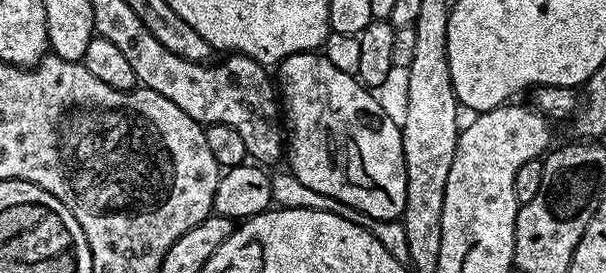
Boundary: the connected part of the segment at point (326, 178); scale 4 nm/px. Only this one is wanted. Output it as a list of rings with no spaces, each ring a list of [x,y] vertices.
[[[319,52],[295,53],[281,61],[278,66],[280,81],[278,77],[278,89],[282,94],[282,109],[285,114],[292,116],[292,137],[290,133],[290,157],[292,153],[292,165],[290,172],[294,174],[310,191],[318,191],[318,195],[326,195],[330,199],[338,199],[338,203],[346,203],[354,207],[362,215],[366,215],[369,221],[400,221],[403,215],[403,207],[406,206],[406,163],[403,161],[401,126],[397,118],[392,118],[374,98],[367,88],[360,83],[353,74],[346,71],[338,71],[330,59],[326,59]]]

